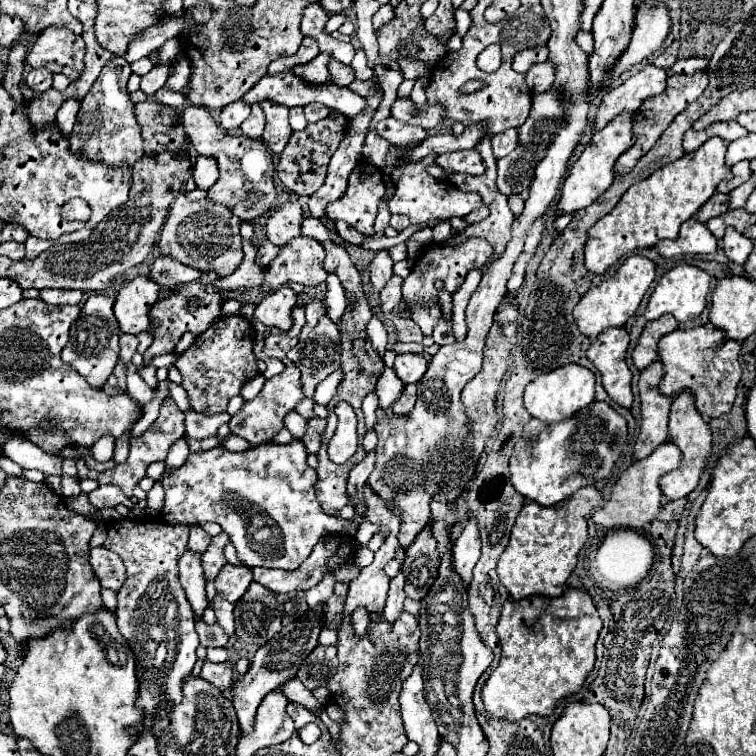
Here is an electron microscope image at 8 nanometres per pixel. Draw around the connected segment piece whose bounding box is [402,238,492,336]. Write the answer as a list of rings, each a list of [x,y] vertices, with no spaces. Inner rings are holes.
[[[468,238],[458,246],[446,246],[446,244],[422,246],[420,254],[414,260],[410,276],[402,284],[402,294],[408,302],[412,302],[412,308],[410,308],[412,320],[422,328],[424,336],[432,336],[434,326],[442,318],[442,308],[440,308],[440,304],[436,304],[438,302],[438,290],[434,290],[434,282],[438,278],[444,280],[444,290],[448,294],[454,294],[462,286],[466,272],[472,268],[480,268],[490,256],[492,256],[492,246],[488,246],[488,242],[484,242],[484,238]]]

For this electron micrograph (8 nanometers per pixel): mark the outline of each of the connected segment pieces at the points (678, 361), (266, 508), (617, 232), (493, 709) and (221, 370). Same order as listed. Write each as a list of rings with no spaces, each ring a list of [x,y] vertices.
[[[696,326],[690,330],[674,330],[660,338],[660,360],[664,364],[664,378],[660,384],[662,394],[674,396],[690,390],[696,398],[696,408],[702,416],[718,418],[730,412],[736,398],[736,384],[740,380],[740,342],[728,340],[724,330],[714,326]]]
[[[298,438],[286,446],[266,442],[244,452],[230,452],[224,446],[216,446],[206,452],[190,452],[188,460],[180,468],[164,470],[160,482],[166,492],[162,518],[168,524],[220,524],[222,530],[232,538],[240,562],[250,568],[264,566],[296,570],[310,556],[318,538],[328,532],[346,530],[348,526],[354,526],[352,520],[334,518],[322,512],[314,490],[318,482],[318,472],[306,464],[306,446]]]
[[[710,138],[700,150],[692,154],[684,154],[680,160],[670,162],[658,168],[646,180],[634,184],[614,206],[610,214],[600,218],[588,232],[588,242],[584,246],[586,268],[594,274],[604,274],[610,266],[614,266],[622,256],[650,248],[658,244],[658,240],[676,240],[680,224],[692,218],[708,198],[716,192],[718,182],[728,180],[732,176],[730,168],[724,162],[726,142],[722,138]]]
[[[570,588],[558,598],[532,596],[526,600],[506,600],[496,626],[502,658],[482,688],[486,710],[496,718],[512,722],[530,714],[552,714],[556,702],[576,694],[592,672],[600,628],[602,620],[590,594],[578,588]]]
[[[240,314],[218,318],[206,332],[196,336],[194,344],[178,356],[176,368],[182,374],[182,388],[186,390],[190,404],[196,412],[212,416],[226,410],[232,396],[258,374],[256,356],[254,356],[256,330],[250,320]]]

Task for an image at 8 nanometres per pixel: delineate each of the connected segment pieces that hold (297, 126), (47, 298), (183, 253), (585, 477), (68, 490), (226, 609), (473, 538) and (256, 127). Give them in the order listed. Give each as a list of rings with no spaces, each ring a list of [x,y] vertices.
[[[290,108],[290,126],[292,130],[302,130],[304,124],[306,124],[306,118],[304,118],[304,112],[302,108]]]
[[[44,288],[40,290],[40,298],[48,304],[80,304],[82,292],[80,290],[52,290]]]
[[[180,194],[168,212],[168,218],[160,232],[160,252],[174,256],[182,264],[196,270],[216,270],[220,276],[232,274],[242,258],[242,238],[240,238],[240,220],[220,204],[212,204],[208,200],[188,202],[184,194]]]
[[[598,400],[558,424],[544,424],[532,418],[524,426],[510,456],[510,482],[522,496],[540,506],[554,506],[560,500],[570,498],[576,490],[608,478],[626,436],[626,420],[606,402]]]
[[[62,476],[62,494],[66,498],[72,498],[72,496],[78,496],[82,490],[80,490],[80,480],[76,476]]]
[[[216,596],[214,598],[214,606],[212,610],[216,612],[216,618],[218,618],[218,624],[224,628],[224,632],[228,636],[234,636],[234,616],[232,616],[232,604],[230,602],[224,602],[224,598]]]
[[[468,516],[464,520],[462,532],[452,548],[452,558],[454,558],[454,570],[468,584],[472,580],[472,568],[480,558],[480,532],[478,532],[478,520],[474,516]]]
[[[252,104],[252,114],[244,120],[240,130],[248,138],[260,138],[262,136],[262,130],[264,130],[264,112],[262,112],[262,108],[258,104]]]

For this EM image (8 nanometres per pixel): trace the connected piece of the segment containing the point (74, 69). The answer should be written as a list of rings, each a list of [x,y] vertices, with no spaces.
[[[48,28],[40,32],[38,40],[26,56],[26,64],[32,68],[46,68],[50,72],[62,72],[70,80],[80,76],[84,66],[84,40],[70,30]]]

